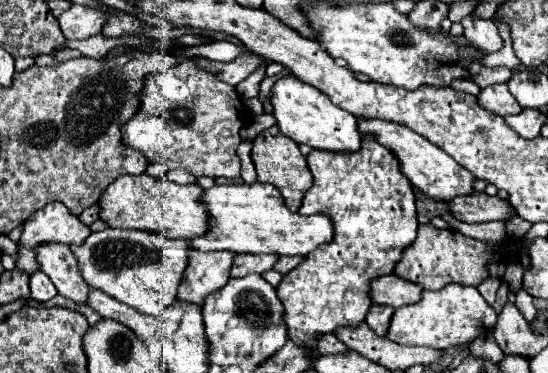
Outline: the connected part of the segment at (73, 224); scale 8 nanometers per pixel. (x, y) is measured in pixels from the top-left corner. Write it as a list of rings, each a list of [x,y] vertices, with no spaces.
[[[47,204],[39,212],[31,214],[25,222],[23,236],[19,240],[19,256],[17,268],[27,274],[37,270],[35,256],[31,248],[39,242],[61,242],[61,244],[81,244],[91,234],[91,228],[79,220],[79,216],[71,216],[65,204]]]

